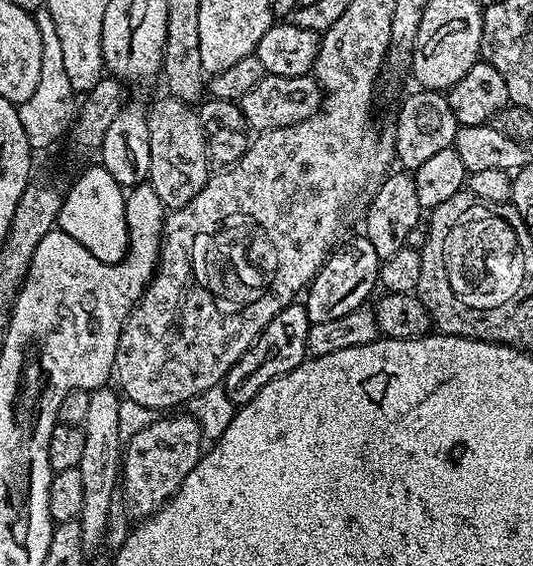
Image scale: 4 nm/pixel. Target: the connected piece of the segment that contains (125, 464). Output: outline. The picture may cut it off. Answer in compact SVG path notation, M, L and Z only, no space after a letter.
M187 413L158 418L126 442L122 458L121 491L122 494L124 491L125 501L135 518L148 518L168 502L201 458L201 443L203 436L200 425Z

